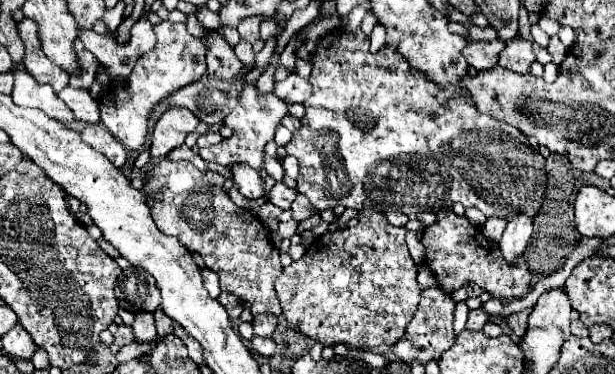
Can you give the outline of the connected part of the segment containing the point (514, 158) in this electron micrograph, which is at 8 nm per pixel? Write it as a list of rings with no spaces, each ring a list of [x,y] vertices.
[[[362,29],[334,31],[316,43],[308,79],[312,97],[304,101],[306,115],[302,117],[300,131],[296,131],[286,145],[286,153],[294,155],[300,165],[296,193],[306,195],[318,211],[334,209],[336,203],[342,203],[344,207],[354,207],[358,211],[370,207],[380,209],[380,213],[392,209],[404,215],[418,215],[422,211],[436,213],[442,205],[452,207],[452,203],[460,201],[464,207],[480,209],[486,217],[496,215],[510,219],[524,213],[536,219],[542,209],[542,227],[550,229],[550,255],[546,255],[546,259],[548,263],[554,261],[554,271],[558,271],[582,239],[574,227],[574,197],[580,185],[594,173],[572,173],[570,163],[562,157],[560,187],[552,187],[554,183],[550,183],[548,175],[544,185],[540,185],[540,153],[536,153],[532,145],[516,141],[516,127],[492,121],[492,117],[480,113],[464,99],[452,99],[448,109],[440,107],[432,95],[438,91],[436,85],[432,85],[420,71],[412,71],[408,61],[404,61],[396,49],[384,45],[378,53],[370,53],[368,47],[368,35],[362,33]]]

